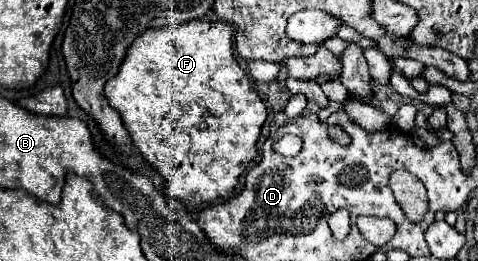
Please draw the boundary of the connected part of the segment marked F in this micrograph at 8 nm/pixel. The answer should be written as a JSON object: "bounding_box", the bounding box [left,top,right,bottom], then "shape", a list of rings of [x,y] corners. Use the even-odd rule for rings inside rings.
{"bounding_box":[105,20,267,208],"shape":[[[191,20],[179,26],[167,26],[167,28],[149,28],[145,30],[127,50],[127,56],[117,72],[115,78],[111,78],[105,86],[105,96],[109,100],[109,104],[119,112],[125,130],[129,132],[133,144],[139,148],[139,152],[143,154],[143,158],[159,172],[159,174],[167,180],[164,183],[164,192],[166,195],[173,197],[177,202],[181,202],[187,208],[197,208],[197,206],[205,206],[217,200],[227,200],[235,186],[239,184],[239,176],[247,170],[247,166],[255,160],[257,156],[257,140],[261,136],[261,126],[267,118],[267,108],[263,104],[263,100],[259,98],[259,94],[251,88],[247,74],[239,68],[237,60],[233,58],[233,28],[229,28],[229,24],[225,24],[223,20],[217,22],[205,22],[205,20]]]}

